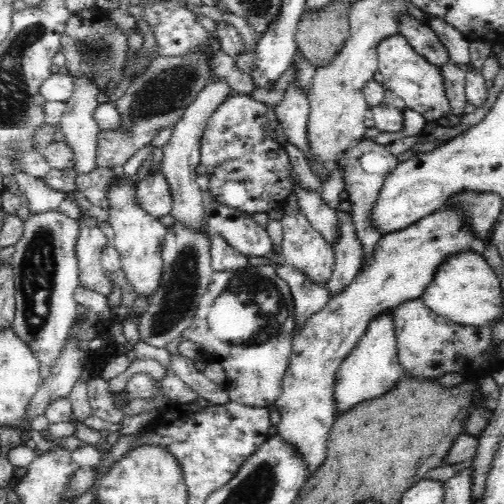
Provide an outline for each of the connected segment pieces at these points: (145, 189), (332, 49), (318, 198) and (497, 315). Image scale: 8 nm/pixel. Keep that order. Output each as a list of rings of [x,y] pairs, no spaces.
[[[150,171],[137,183],[136,200],[148,215],[160,217],[170,214],[173,196],[166,177],[161,171]]]
[[[333,2],[322,10],[316,10],[316,12],[308,10],[302,14],[302,18],[298,22],[298,30],[295,32],[297,50],[316,69],[330,64],[334,56],[337,56],[338,52],[345,46],[350,34],[349,17],[351,9],[352,3]]]
[[[295,178],[292,193],[296,195],[296,198],[299,198],[301,213],[333,248],[333,244],[339,235],[337,210],[324,203],[320,190],[304,189],[298,185],[298,181],[295,181]]]
[[[473,249],[467,251],[448,256],[444,264],[437,268],[421,297],[430,310],[458,324],[471,327],[492,326],[503,319],[500,279],[478,252]]]

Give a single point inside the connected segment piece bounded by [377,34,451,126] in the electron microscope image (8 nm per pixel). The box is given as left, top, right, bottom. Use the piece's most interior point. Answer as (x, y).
(419, 84)

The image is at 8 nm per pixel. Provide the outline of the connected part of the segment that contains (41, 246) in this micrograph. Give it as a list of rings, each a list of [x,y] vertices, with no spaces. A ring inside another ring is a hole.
[[[56,210],[29,213],[21,237],[15,242],[11,266],[14,273],[15,315],[11,323],[18,339],[36,353],[40,361],[40,380],[51,375],[51,368],[62,351],[65,338],[76,320],[73,297],[78,286],[76,242],[79,222]]]

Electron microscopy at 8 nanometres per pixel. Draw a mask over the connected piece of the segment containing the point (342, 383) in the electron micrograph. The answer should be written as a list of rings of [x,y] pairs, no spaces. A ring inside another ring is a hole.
[[[388,310],[370,320],[362,338],[340,365],[334,383],[335,414],[345,413],[358,403],[388,392],[404,375],[406,371],[398,360],[393,310]]]

